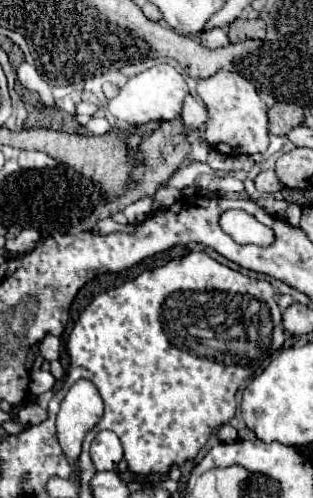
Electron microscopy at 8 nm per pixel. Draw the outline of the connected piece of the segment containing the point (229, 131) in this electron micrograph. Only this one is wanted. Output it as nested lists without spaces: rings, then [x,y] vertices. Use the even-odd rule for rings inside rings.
[[[218,71],[208,79],[198,81],[198,95],[208,107],[210,121],[206,139],[214,149],[226,155],[254,155],[264,153],[268,147],[268,117],[266,103],[260,99],[252,83],[242,75],[230,71]]]

